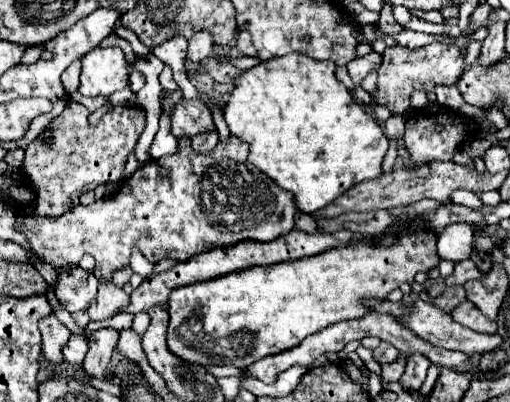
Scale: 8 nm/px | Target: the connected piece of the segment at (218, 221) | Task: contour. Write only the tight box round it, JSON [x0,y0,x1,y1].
[23,137,297,273]

